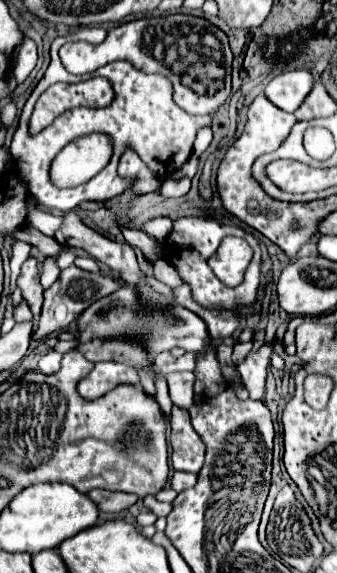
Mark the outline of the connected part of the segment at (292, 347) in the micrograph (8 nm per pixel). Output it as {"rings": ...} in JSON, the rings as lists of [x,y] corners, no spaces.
{"rings":[[[295,318],[295,320],[291,320],[291,324],[289,324],[289,328],[287,328],[285,332],[283,345],[286,353],[289,355],[296,353],[295,330],[297,326],[301,324],[301,321],[303,321],[303,318]]]}

